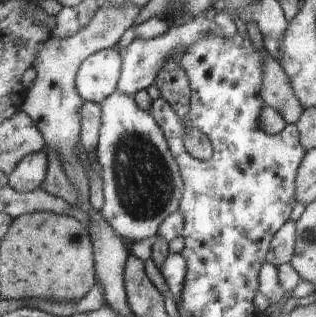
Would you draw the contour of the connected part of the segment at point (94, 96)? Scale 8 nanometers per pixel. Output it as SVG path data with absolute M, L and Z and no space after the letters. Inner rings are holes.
M110 48L90 56L78 73L78 90L86 101L100 104L119 88L124 60L118 48Z

